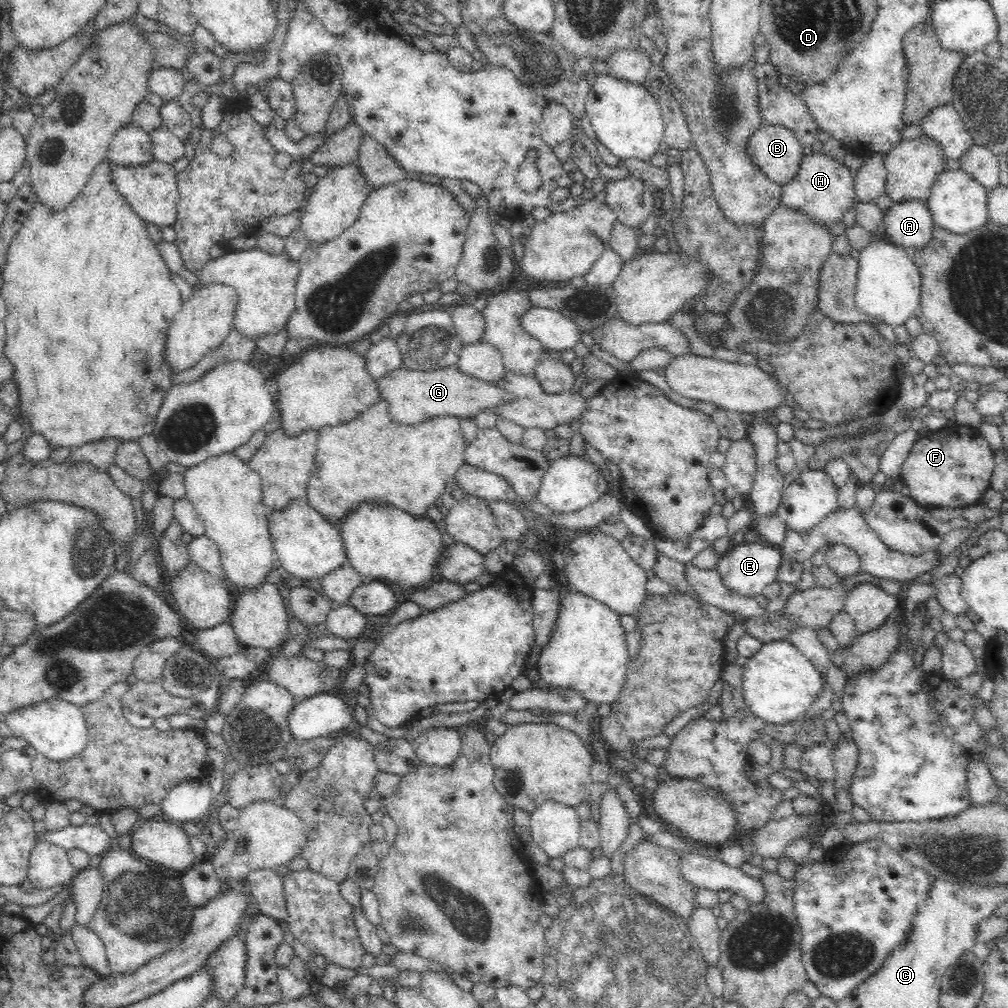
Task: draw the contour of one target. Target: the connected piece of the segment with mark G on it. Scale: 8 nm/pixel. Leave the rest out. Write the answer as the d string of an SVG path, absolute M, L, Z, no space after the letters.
M455 365L434 370L408 370L403 366L393 370L377 381L380 401L388 403L390 418L400 424L418 424L438 416L454 416L474 419L480 412L494 407L506 406L513 397L494 382L468 376Z

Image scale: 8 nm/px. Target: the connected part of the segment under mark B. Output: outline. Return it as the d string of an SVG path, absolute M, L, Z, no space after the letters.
M763 123L749 136L746 152L753 163L778 184L788 184L796 176L803 146L788 128Z

